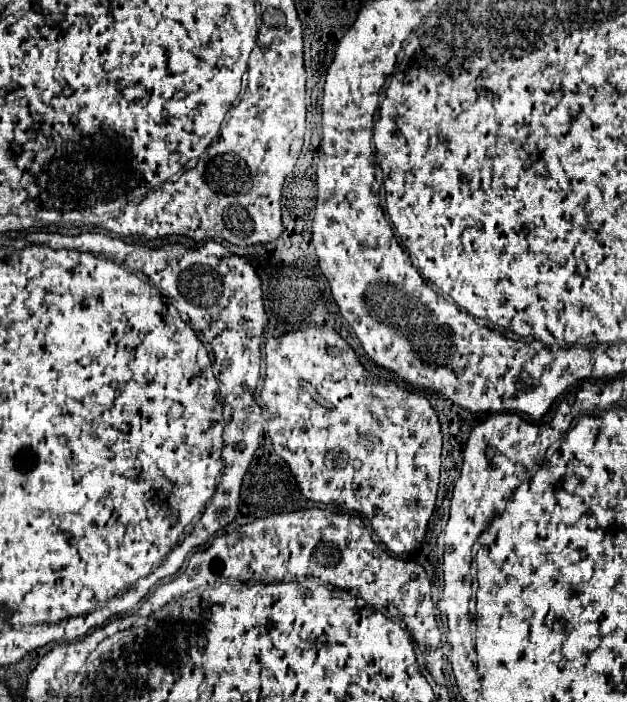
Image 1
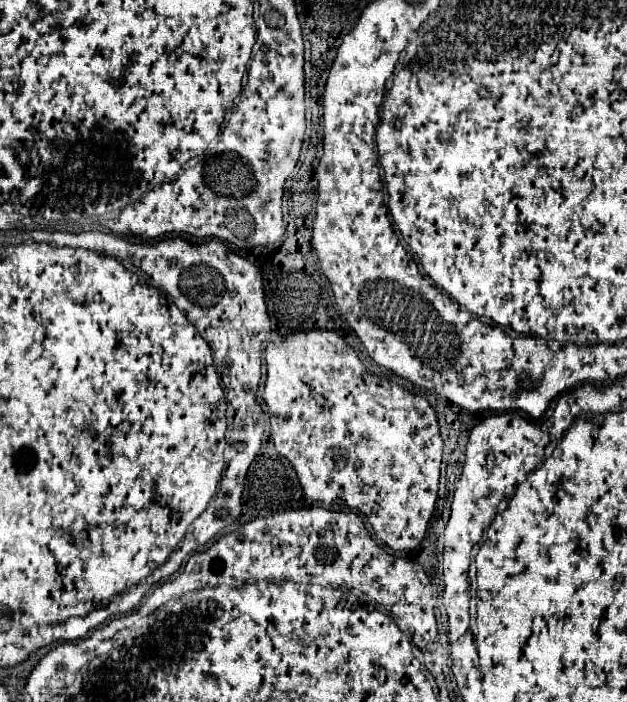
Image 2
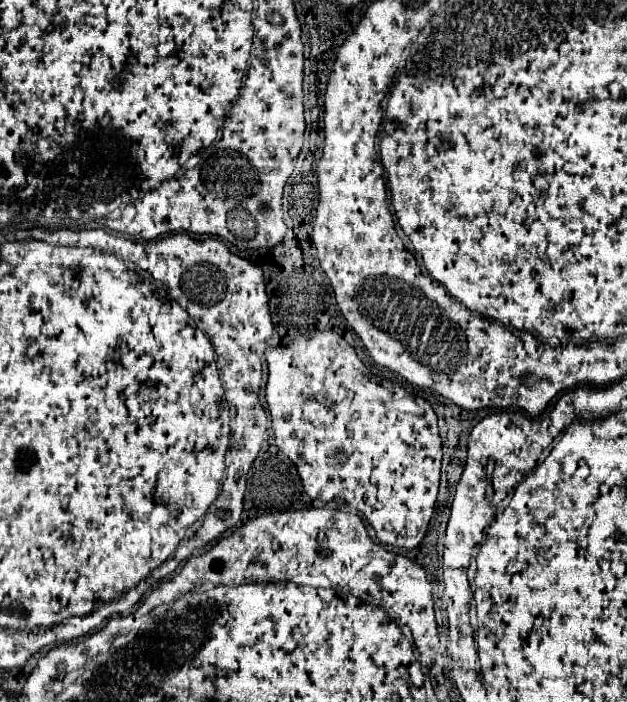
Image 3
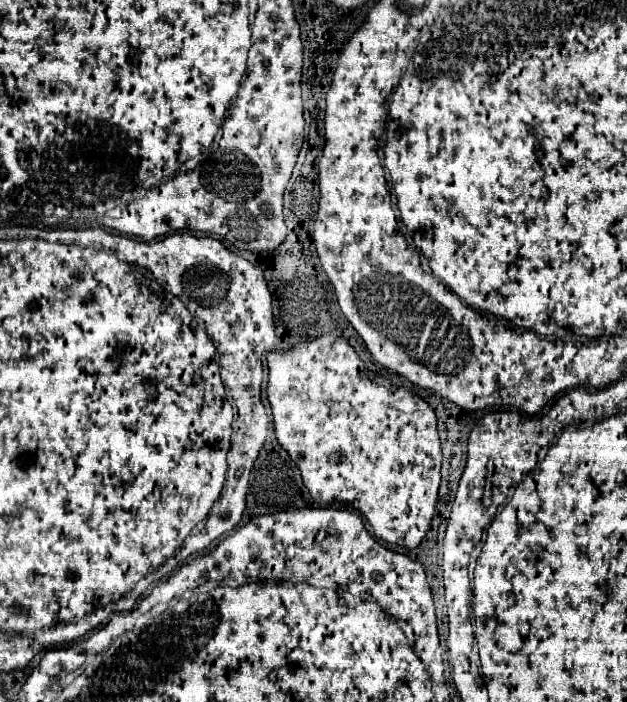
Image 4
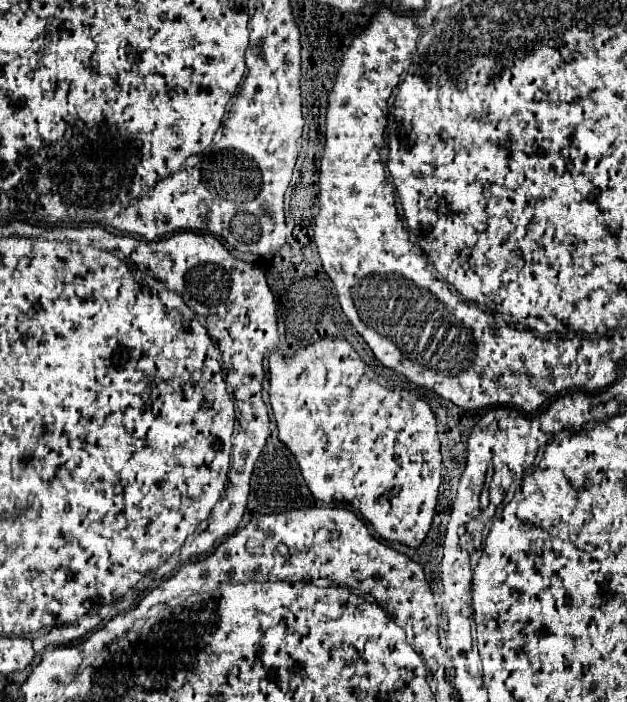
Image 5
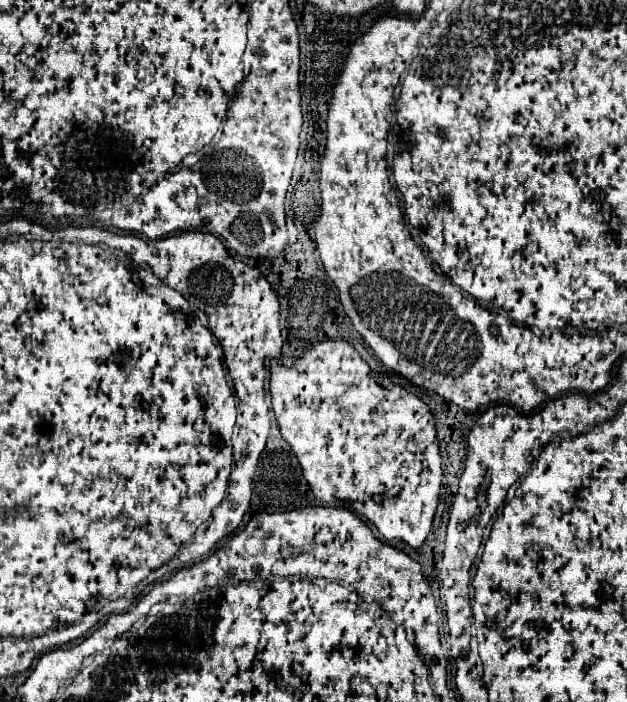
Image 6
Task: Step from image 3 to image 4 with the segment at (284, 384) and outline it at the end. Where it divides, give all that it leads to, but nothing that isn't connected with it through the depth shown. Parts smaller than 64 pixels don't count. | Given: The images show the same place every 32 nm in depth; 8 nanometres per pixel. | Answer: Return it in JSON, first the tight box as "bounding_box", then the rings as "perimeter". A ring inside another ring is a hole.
{"bounding_box":[268,334,441,548],"perimeter":[[[334,334],[318,336],[290,352],[270,352],[268,368],[268,400],[276,438],[298,464],[310,496],[324,504],[348,502],[366,516],[380,540],[416,548],[430,530],[441,481],[441,443],[432,408],[403,387],[395,385],[386,390],[376,384],[354,348]]]}

